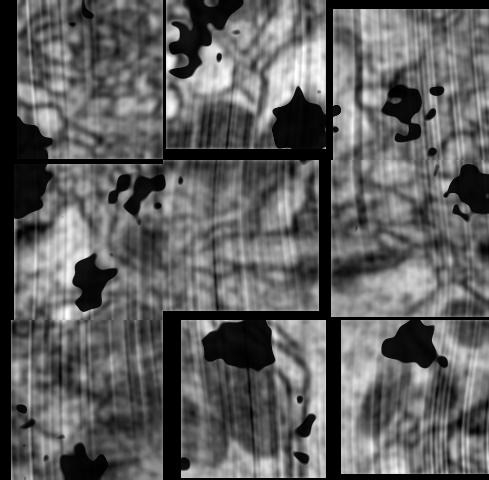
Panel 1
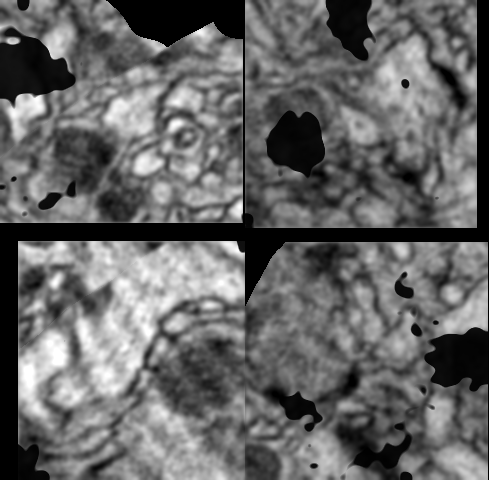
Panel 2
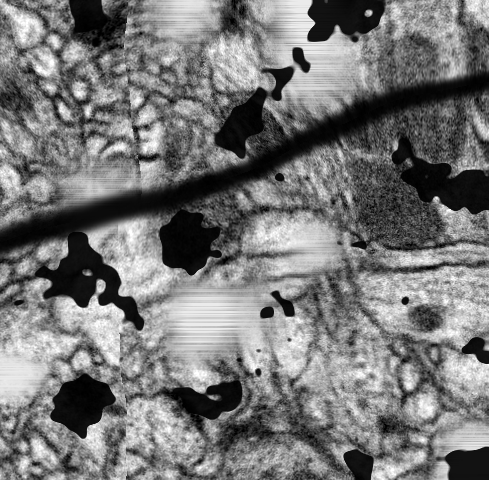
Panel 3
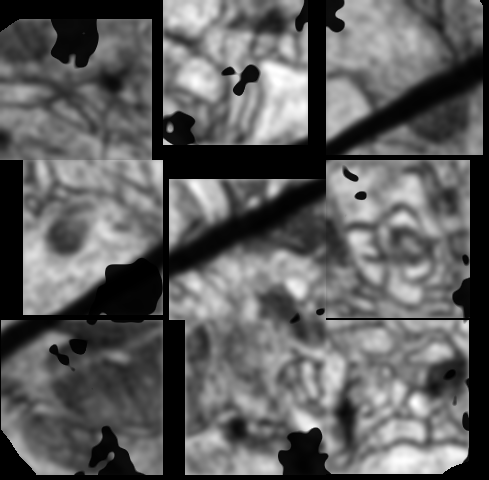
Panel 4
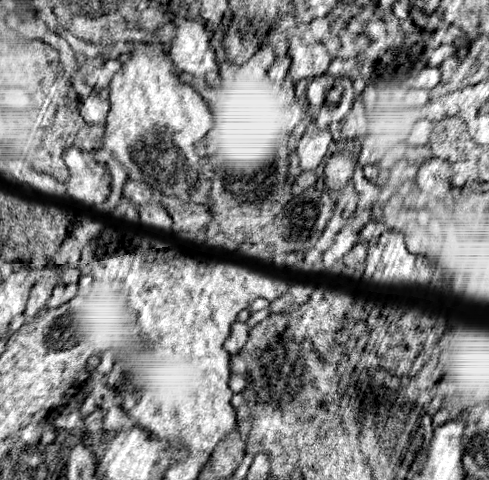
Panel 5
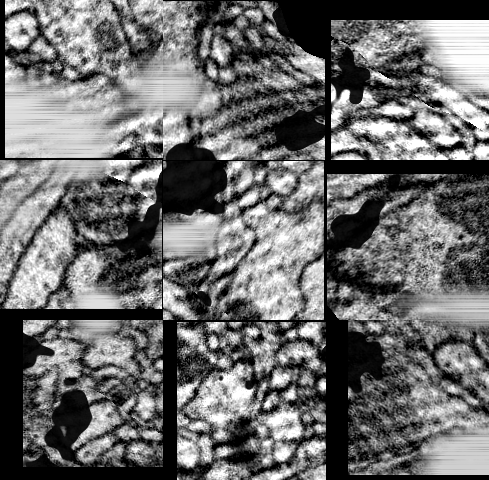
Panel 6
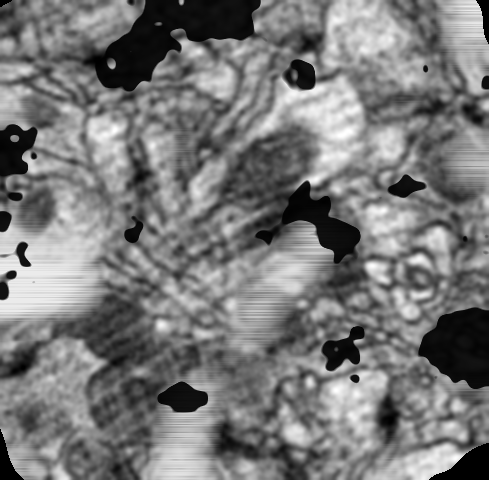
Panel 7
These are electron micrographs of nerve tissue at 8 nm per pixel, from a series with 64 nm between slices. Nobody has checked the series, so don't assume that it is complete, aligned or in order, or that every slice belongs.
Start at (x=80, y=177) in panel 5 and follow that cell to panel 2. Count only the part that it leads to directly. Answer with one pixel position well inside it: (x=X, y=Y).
(x=402, y=343)

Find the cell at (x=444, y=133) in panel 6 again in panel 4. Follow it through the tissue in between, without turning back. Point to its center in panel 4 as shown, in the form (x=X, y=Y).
(x=71, y=113)

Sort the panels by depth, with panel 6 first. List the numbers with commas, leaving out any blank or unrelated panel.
6, 3, 4, 7, 1, 2, 5

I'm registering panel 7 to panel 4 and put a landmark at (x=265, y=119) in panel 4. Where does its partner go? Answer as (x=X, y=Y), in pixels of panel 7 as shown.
(x=268, y=120)

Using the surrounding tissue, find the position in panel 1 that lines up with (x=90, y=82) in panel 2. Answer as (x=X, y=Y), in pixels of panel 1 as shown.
(x=247, y=25)

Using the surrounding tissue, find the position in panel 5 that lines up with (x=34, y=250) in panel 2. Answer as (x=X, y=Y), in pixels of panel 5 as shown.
(x=73, y=353)

